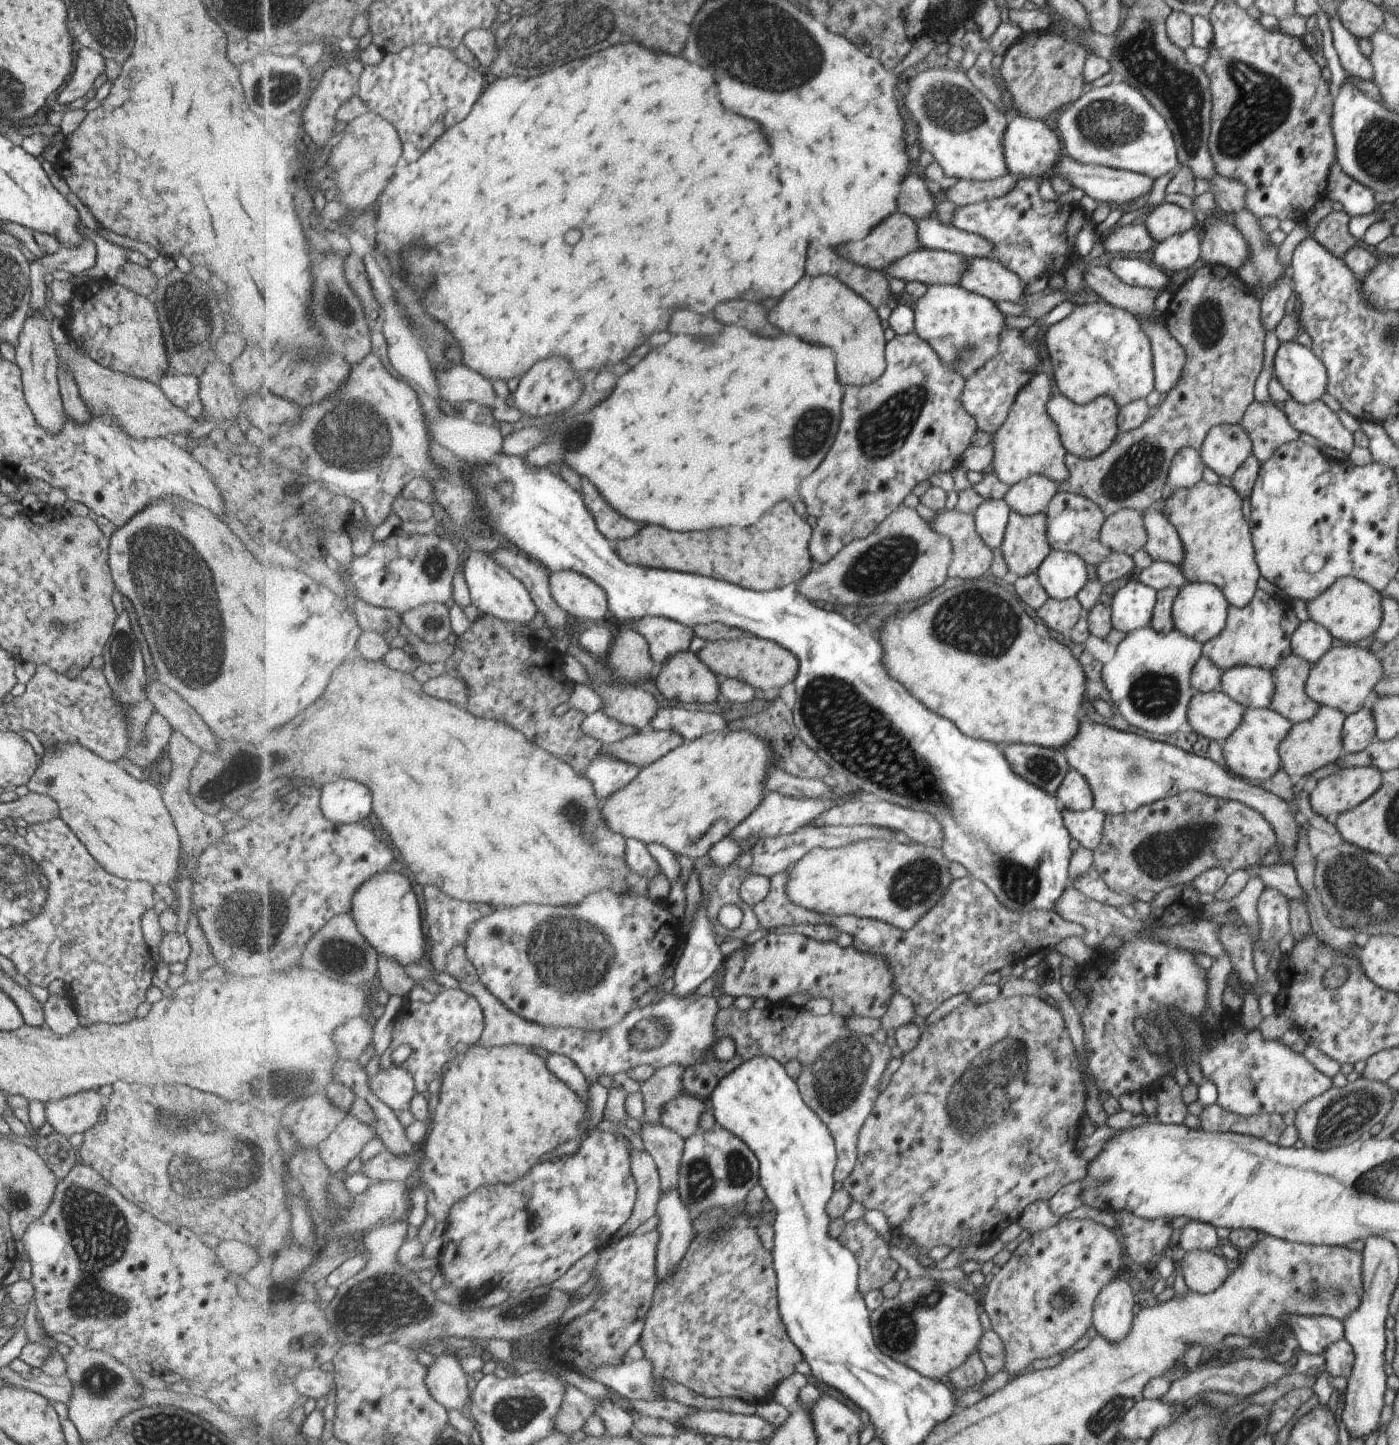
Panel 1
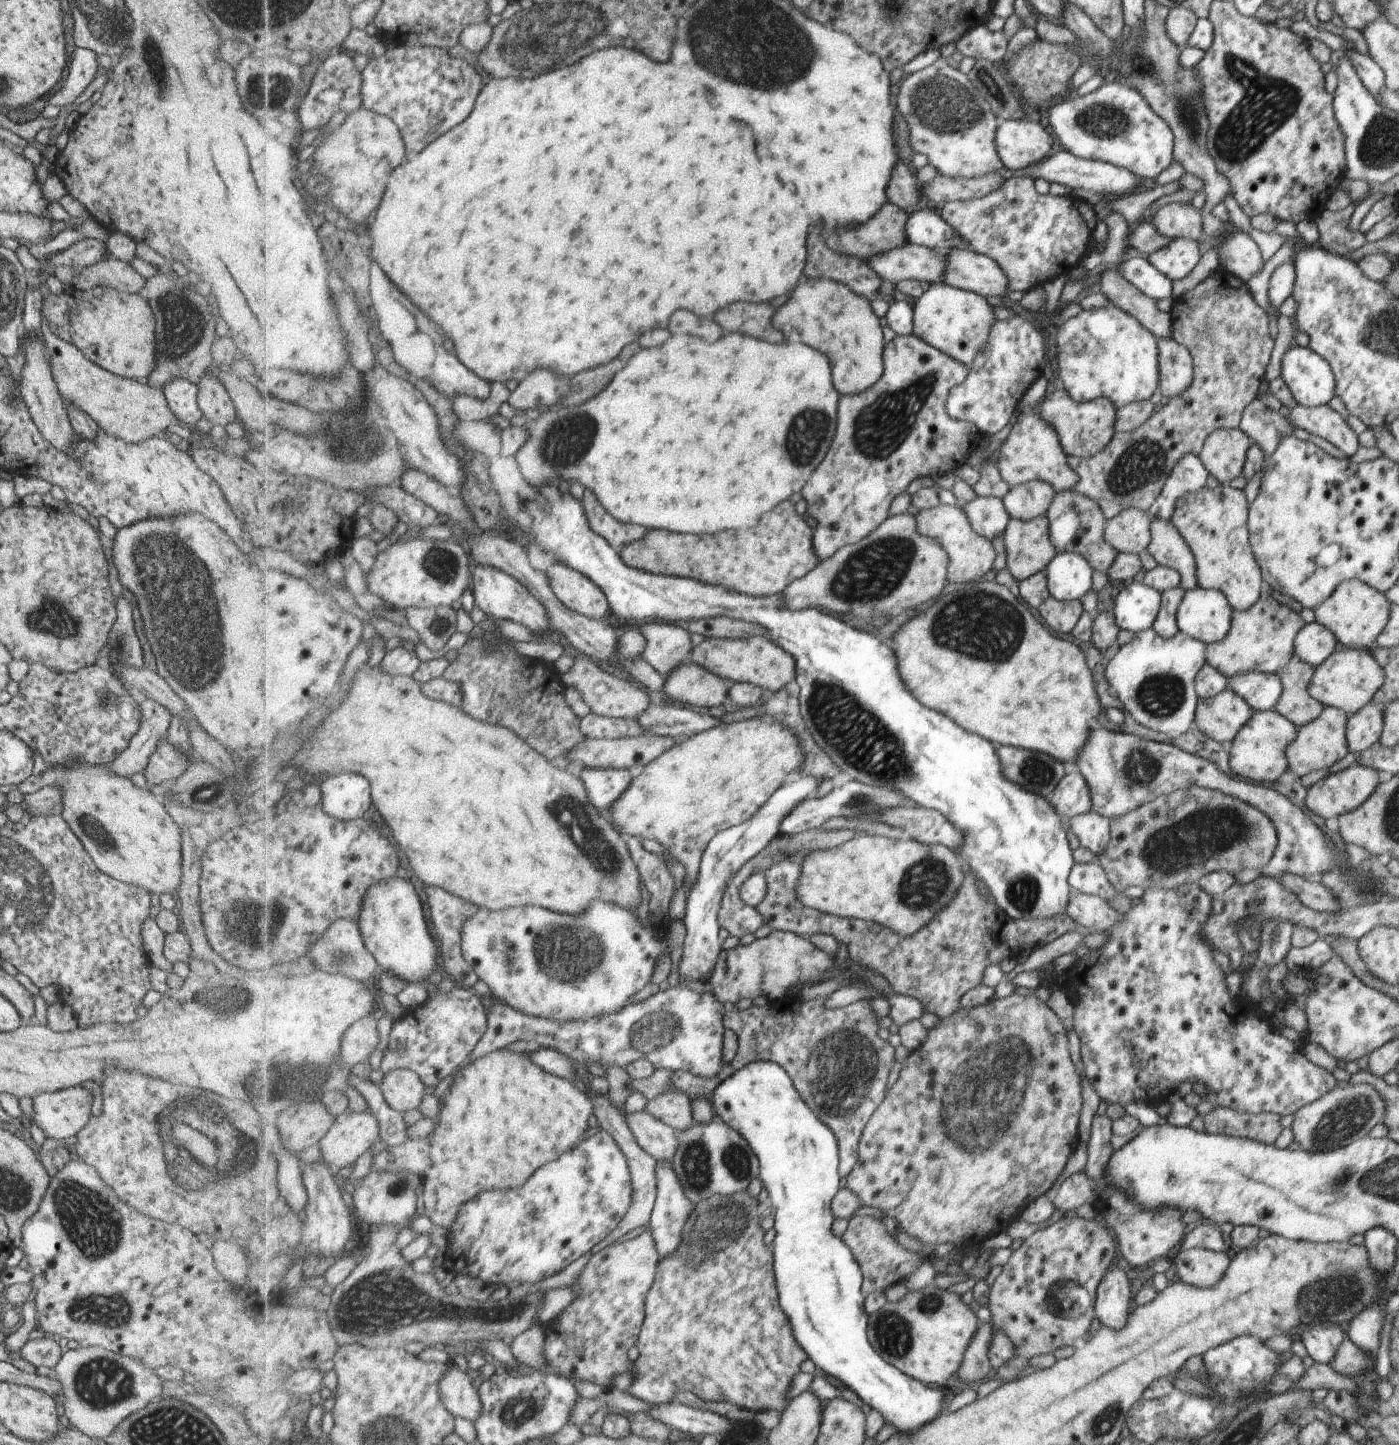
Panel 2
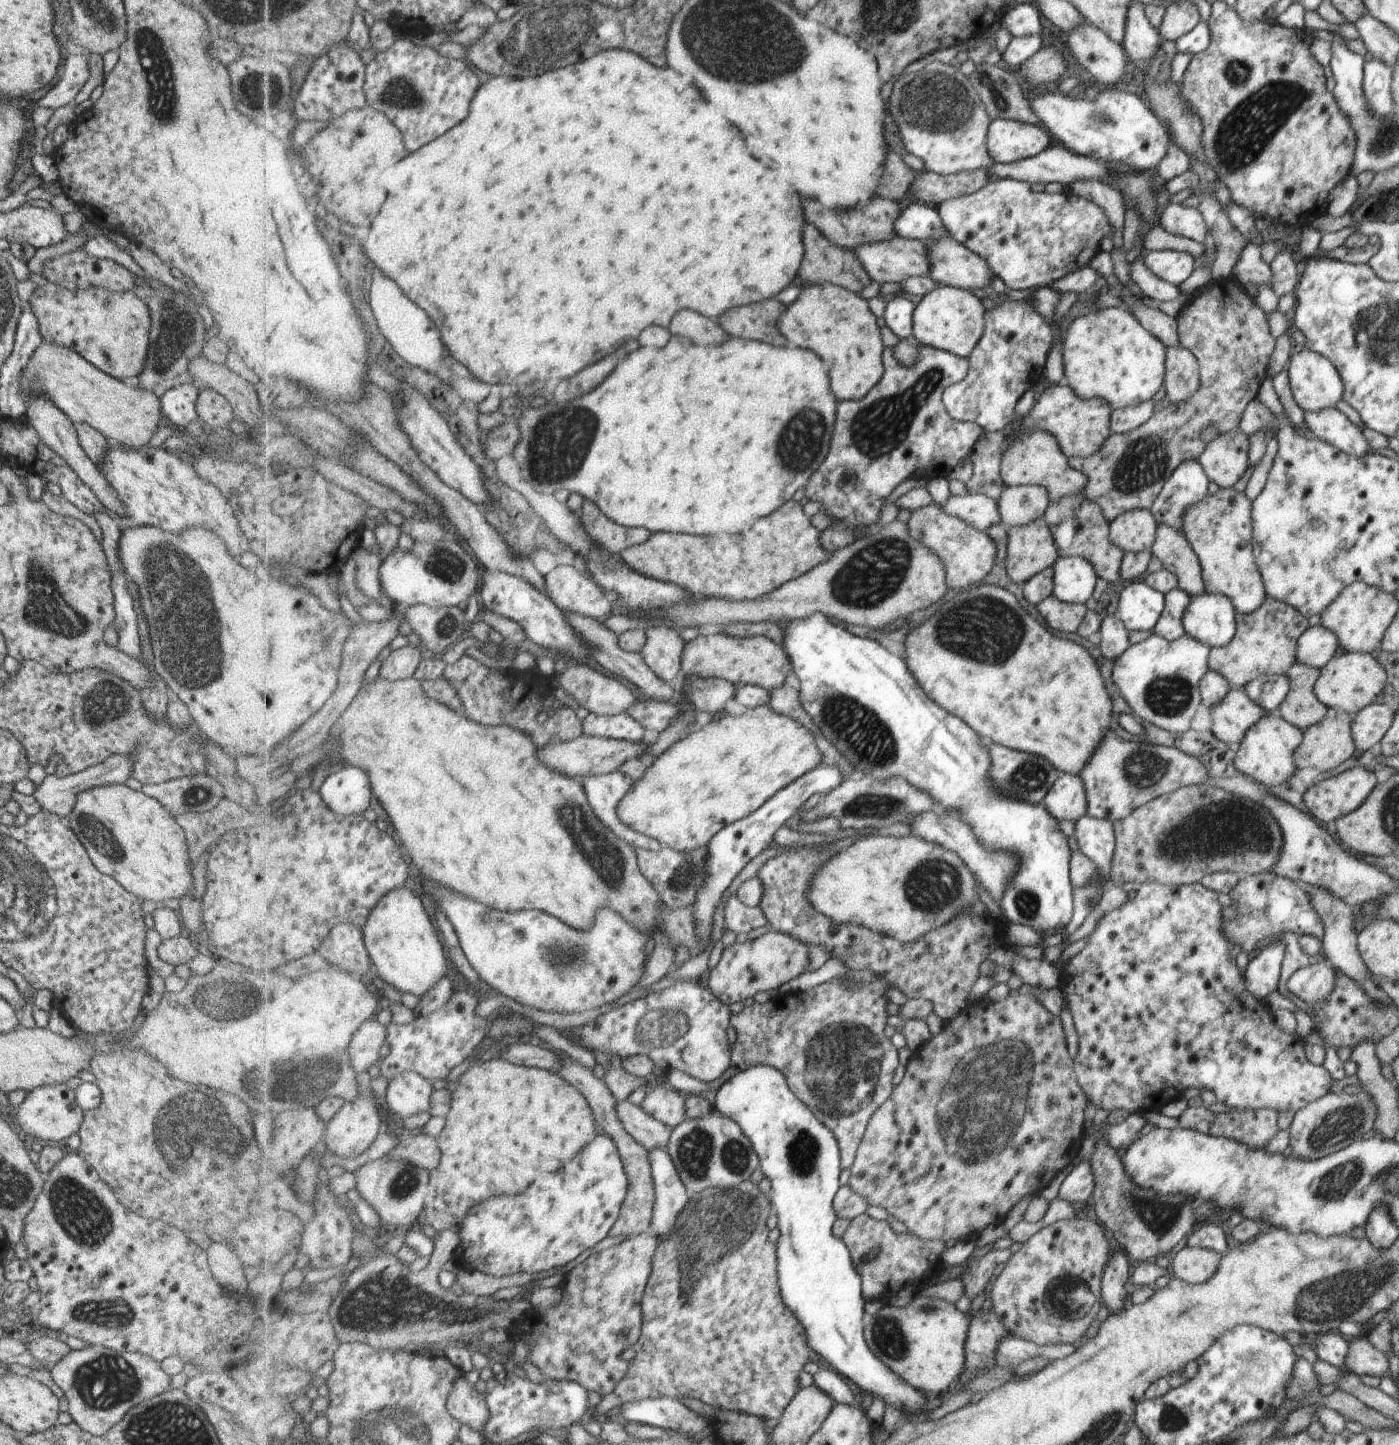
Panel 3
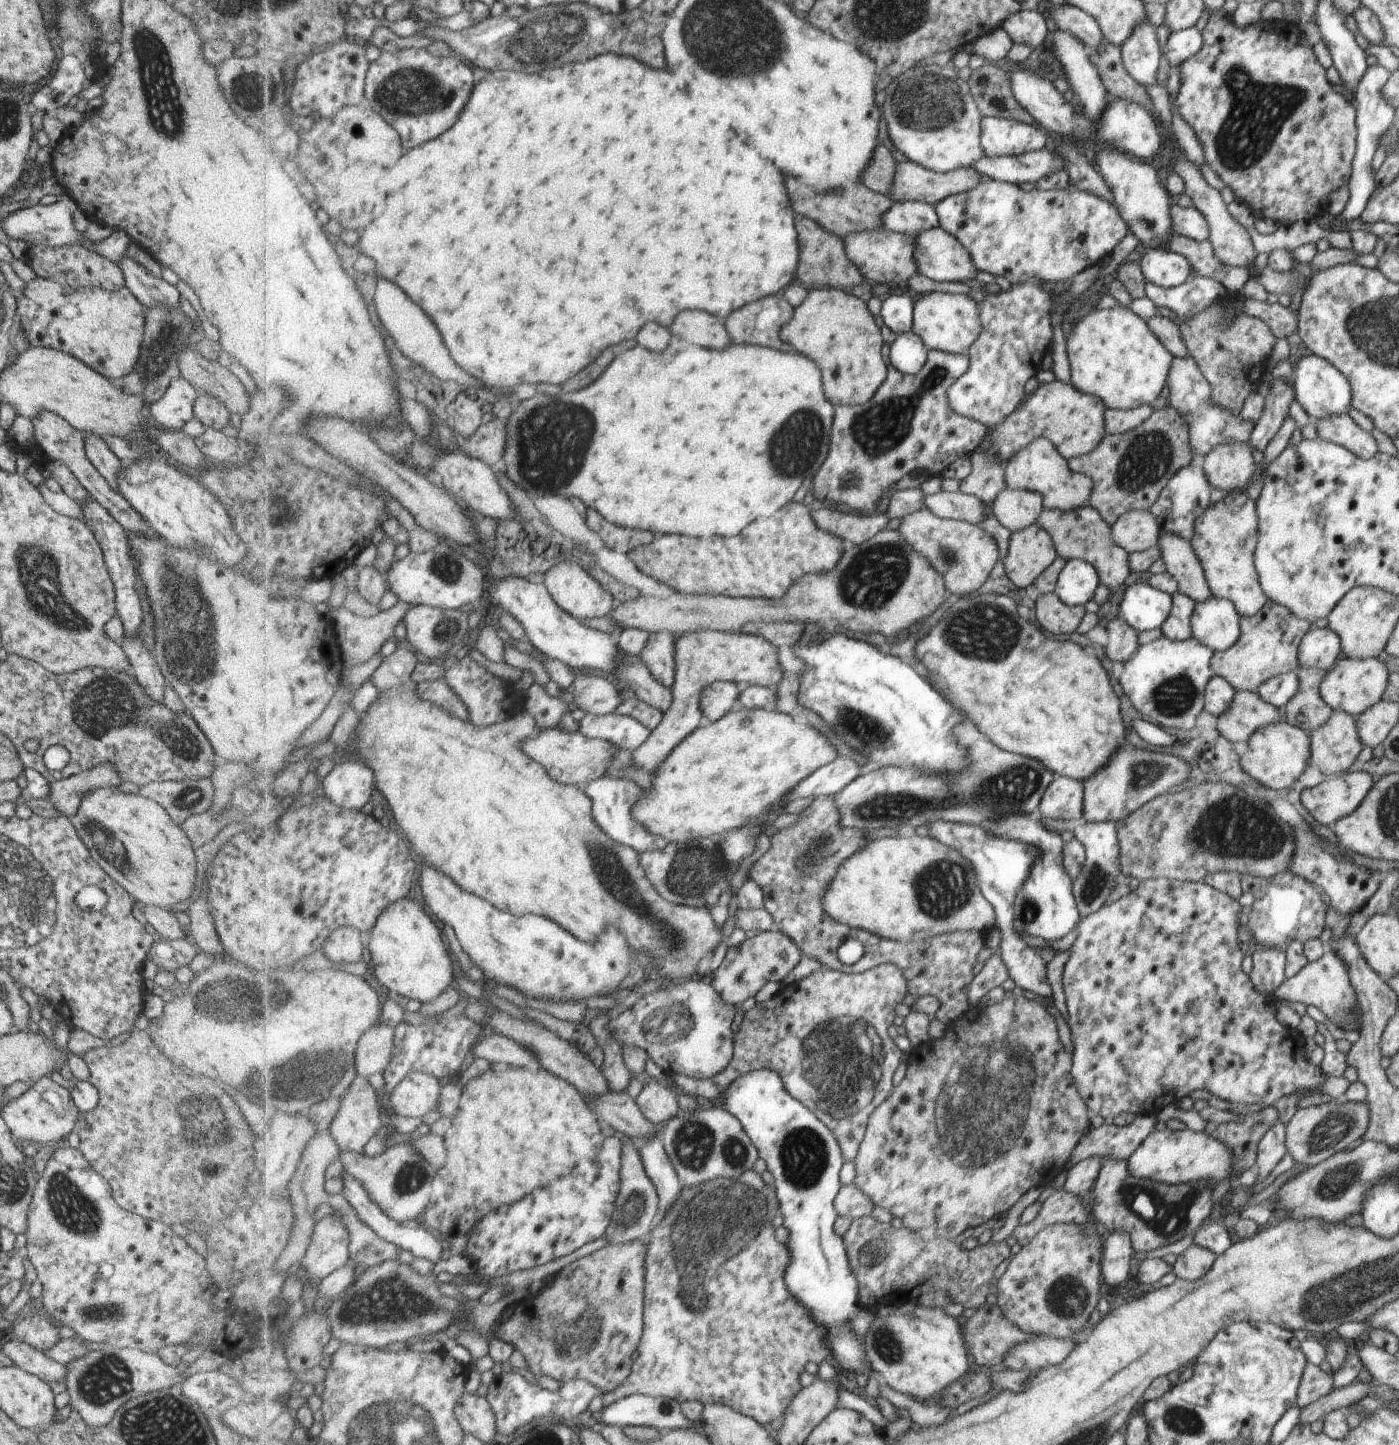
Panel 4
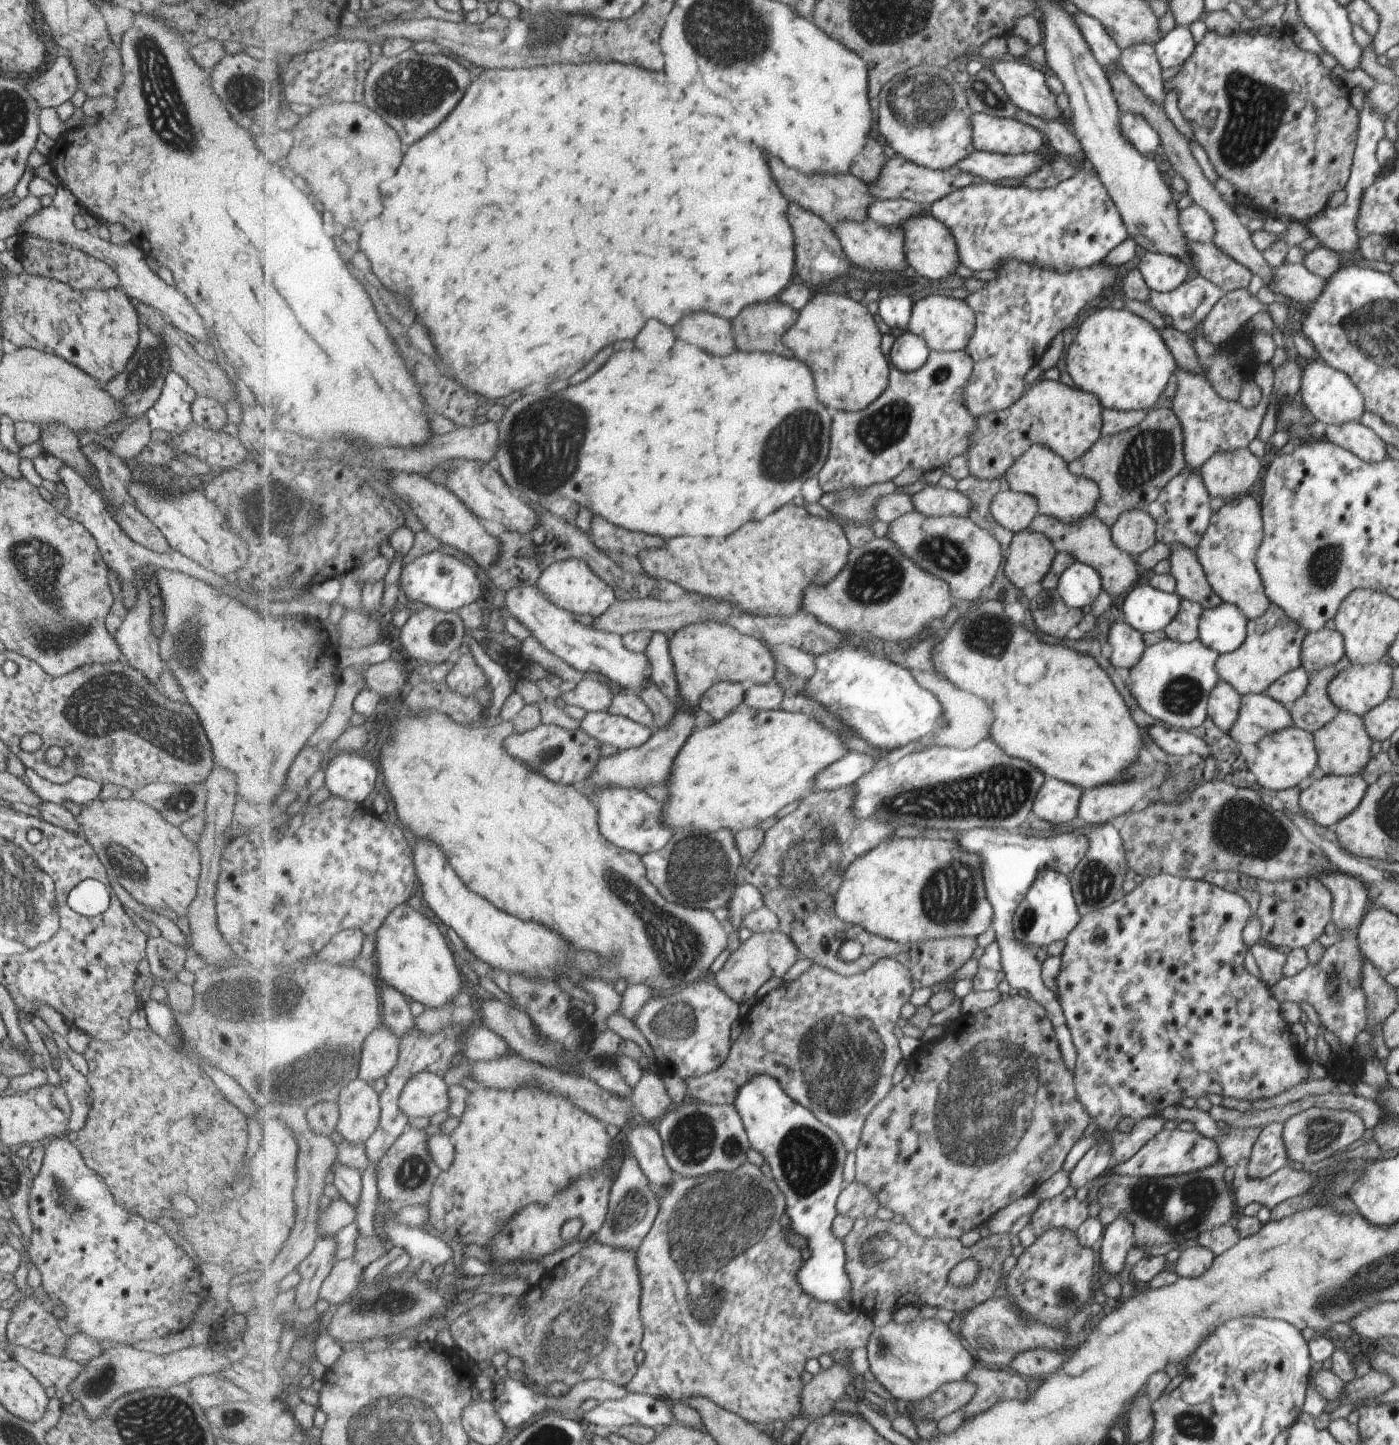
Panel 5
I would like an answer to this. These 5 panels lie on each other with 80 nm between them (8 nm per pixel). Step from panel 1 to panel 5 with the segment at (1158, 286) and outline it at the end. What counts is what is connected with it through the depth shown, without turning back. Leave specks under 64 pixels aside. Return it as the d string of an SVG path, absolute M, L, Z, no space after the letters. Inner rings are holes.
M1190 275L1169 292L1149 290L1148 304L1161 316L1171 320L1170 326L1188 333L1219 300L1223 291L1206 278Z

